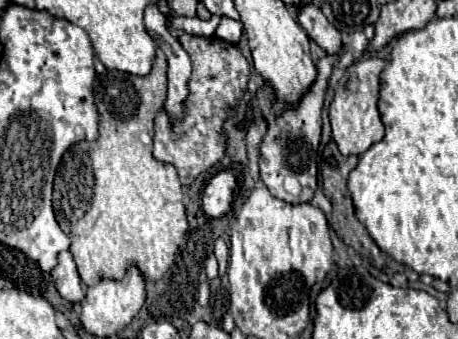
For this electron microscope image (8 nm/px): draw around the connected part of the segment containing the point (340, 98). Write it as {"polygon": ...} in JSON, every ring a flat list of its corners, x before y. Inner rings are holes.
{"polygon":[[379,57,361,59,353,63,347,71,343,71,337,83,329,117,331,117,331,127,333,127,333,139,343,155,361,155,385,135,379,107,377,107,383,69,385,69,385,61]]}

